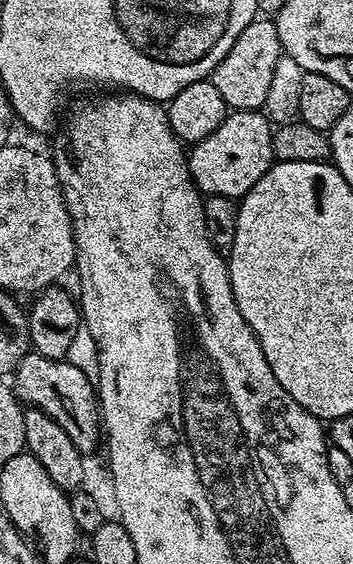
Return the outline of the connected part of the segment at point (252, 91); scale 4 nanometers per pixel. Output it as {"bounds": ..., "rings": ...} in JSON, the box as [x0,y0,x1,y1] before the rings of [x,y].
{"bounds":[210,19,282,110],"rings":[[[257,19],[250,22],[246,31],[242,31],[242,35],[234,39],[234,47],[226,51],[226,55],[210,75],[214,87],[218,87],[222,99],[226,99],[229,110],[263,110],[266,95],[270,95],[270,83],[274,83],[274,71],[278,67],[280,56],[282,50],[275,20]]]}

